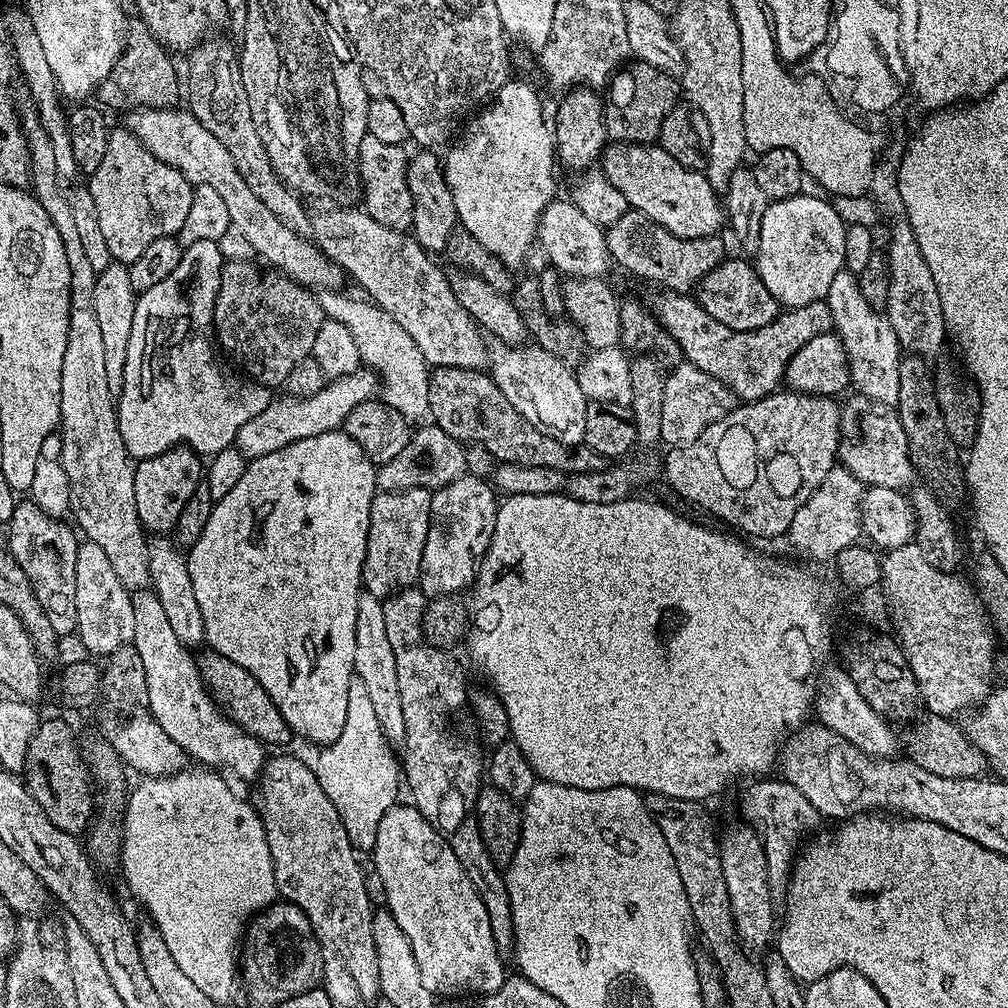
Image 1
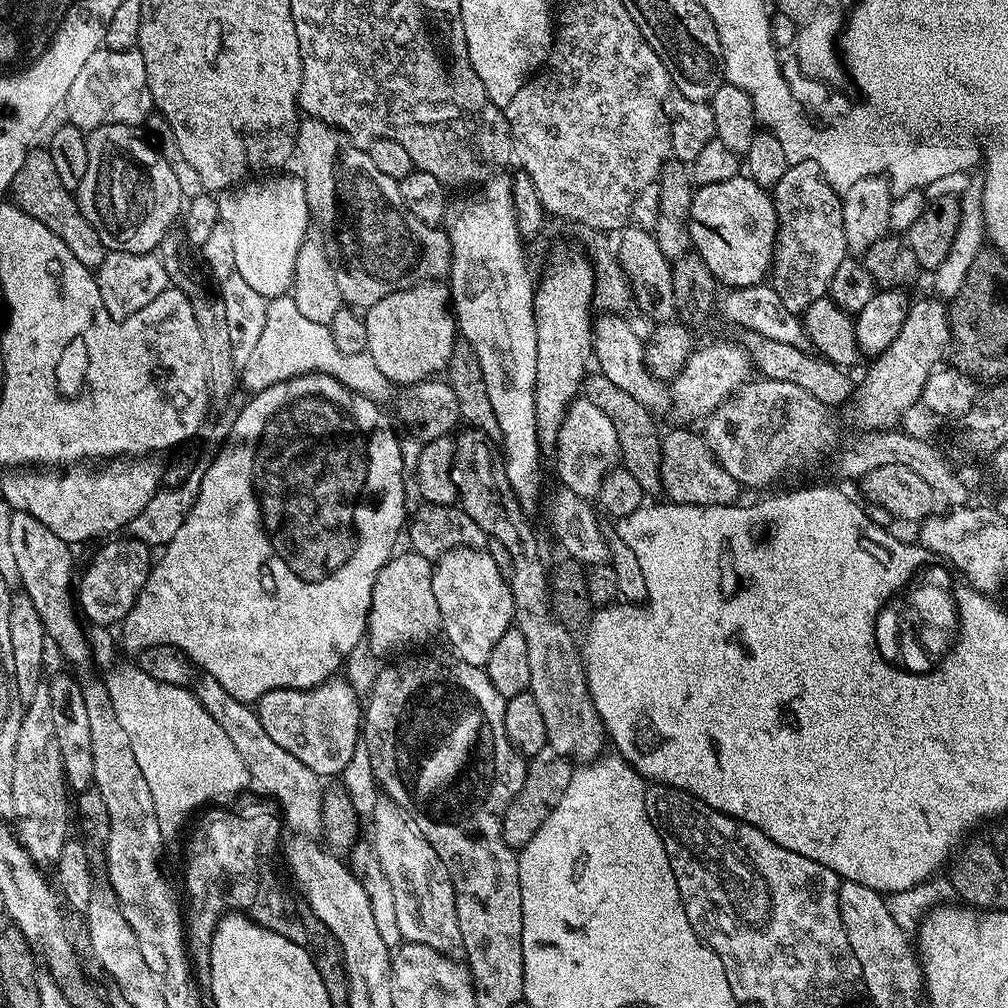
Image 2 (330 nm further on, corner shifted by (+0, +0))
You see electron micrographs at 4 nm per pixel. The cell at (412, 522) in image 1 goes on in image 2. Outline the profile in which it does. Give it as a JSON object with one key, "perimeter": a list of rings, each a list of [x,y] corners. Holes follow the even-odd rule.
{"perimeter":[[[411,550],[397,551],[386,566],[382,566],[370,598],[366,633],[366,643],[377,658],[395,657],[405,650],[415,649],[412,648],[415,644],[428,644],[441,635],[438,601],[434,599],[432,585],[433,567],[433,561]]]}

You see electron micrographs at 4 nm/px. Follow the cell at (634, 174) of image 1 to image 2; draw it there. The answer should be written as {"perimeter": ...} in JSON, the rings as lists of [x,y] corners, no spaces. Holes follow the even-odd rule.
{"perimeter":[[[741,174],[730,178],[726,182],[699,185],[692,194],[692,205],[690,206],[690,214],[688,215],[688,225],[690,226],[690,238],[692,239],[694,251],[702,258],[702,262],[706,262],[706,266],[710,266],[710,274],[714,274],[714,278],[723,285],[725,289],[748,288],[765,283],[766,277],[769,275],[772,267],[772,252],[776,249],[776,208],[772,205],[771,195],[769,195],[765,189],[758,187],[753,180],[749,180],[747,175]]]}

